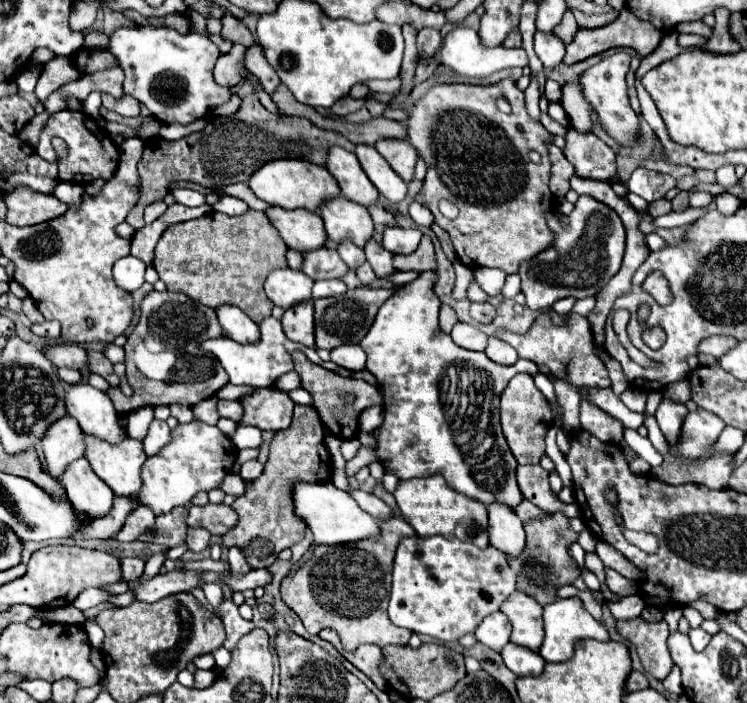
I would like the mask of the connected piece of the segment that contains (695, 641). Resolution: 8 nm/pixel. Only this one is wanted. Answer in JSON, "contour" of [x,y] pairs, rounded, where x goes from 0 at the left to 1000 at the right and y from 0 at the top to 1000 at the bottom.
{"contour":[[[928,893],[928,896],[922,896],[922,908],[925,908],[925,916],[930,925],[944,925],[954,905],[946,902],[941,893]]]}

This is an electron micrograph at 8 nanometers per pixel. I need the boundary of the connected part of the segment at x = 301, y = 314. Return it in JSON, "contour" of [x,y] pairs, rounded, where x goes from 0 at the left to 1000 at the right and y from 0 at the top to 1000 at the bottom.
{"contour":[[[400,432],[400,438],[387,438],[379,447],[382,478],[406,492],[422,495],[422,458],[419,458],[419,432]]]}

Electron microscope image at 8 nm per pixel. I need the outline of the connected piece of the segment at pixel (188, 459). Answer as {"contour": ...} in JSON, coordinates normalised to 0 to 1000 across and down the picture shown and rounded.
{"contour":[[[264,597],[240,603],[234,612],[229,612],[229,629],[218,637],[218,643],[197,651],[191,660],[191,694],[178,708],[191,720],[205,723],[210,734],[234,720],[248,720],[261,703],[280,700],[299,688],[317,654],[315,646],[315,632],[307,620],[293,615],[290,606],[277,606]]]}

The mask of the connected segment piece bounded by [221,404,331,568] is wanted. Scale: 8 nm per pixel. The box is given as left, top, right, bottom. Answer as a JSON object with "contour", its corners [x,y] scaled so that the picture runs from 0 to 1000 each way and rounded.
{"contour":[[[395,578],[392,600],[384,612],[368,615],[363,629],[360,654],[347,683],[331,688],[328,703],[320,706],[309,720],[320,731],[320,743],[296,768],[304,780],[325,780],[336,808],[357,808],[368,799],[371,788],[382,780],[400,774],[408,762],[411,745],[395,731],[392,691],[395,686],[427,688],[443,680],[443,646],[432,629],[432,603],[427,589],[416,578]]]}

